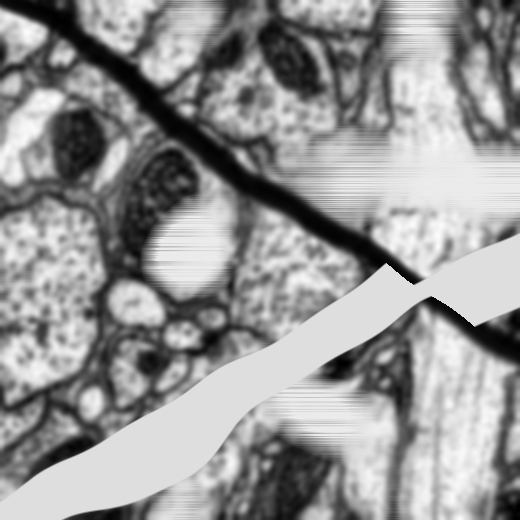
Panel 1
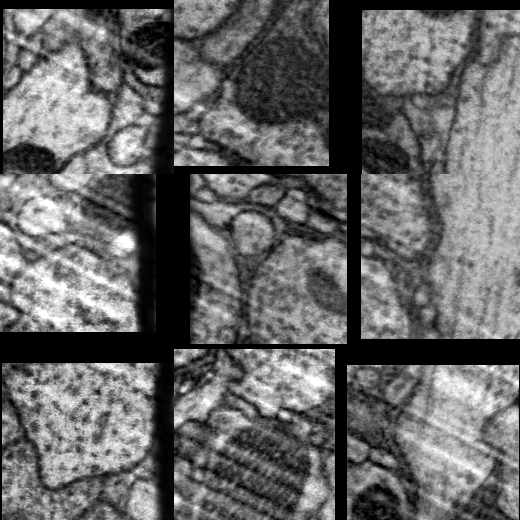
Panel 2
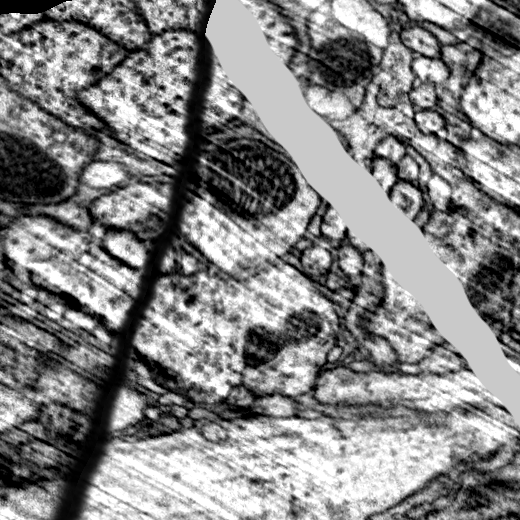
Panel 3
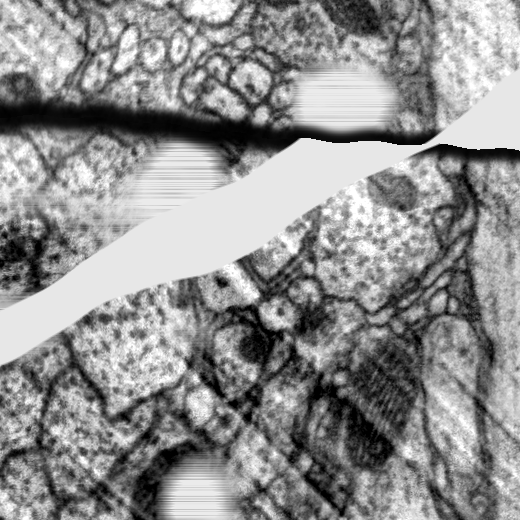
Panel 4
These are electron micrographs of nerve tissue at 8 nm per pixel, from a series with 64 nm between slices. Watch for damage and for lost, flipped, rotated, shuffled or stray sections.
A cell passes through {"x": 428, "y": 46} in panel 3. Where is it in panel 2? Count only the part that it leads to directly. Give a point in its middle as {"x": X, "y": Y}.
{"x": 126, "y": 149}

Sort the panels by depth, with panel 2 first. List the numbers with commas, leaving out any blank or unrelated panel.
2, 4, 1, 3

